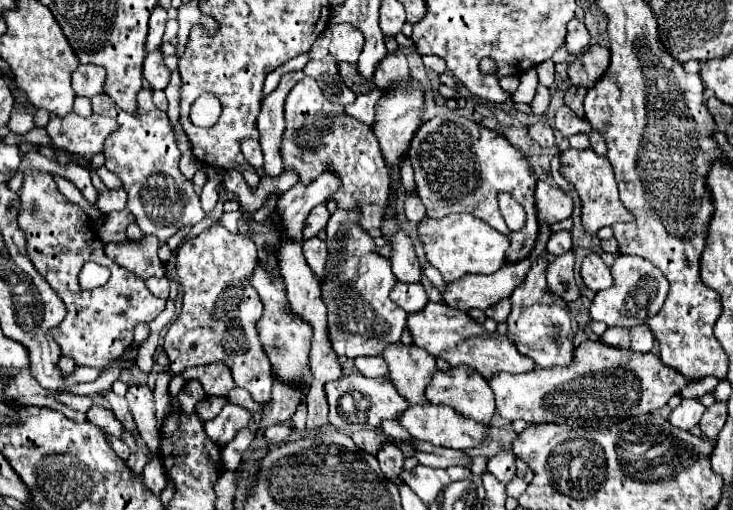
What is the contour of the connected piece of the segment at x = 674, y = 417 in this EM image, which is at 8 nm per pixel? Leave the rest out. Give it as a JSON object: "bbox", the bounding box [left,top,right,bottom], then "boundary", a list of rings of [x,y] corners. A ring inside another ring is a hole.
{"bbox":[669,397,707,431],"boundary":[[[695,397],[695,399],[683,399],[681,405],[671,411],[669,421],[671,421],[671,425],[675,425],[675,427],[679,427],[683,431],[691,431],[699,423],[699,419],[705,413],[705,409],[707,407],[701,403],[699,397]]]}

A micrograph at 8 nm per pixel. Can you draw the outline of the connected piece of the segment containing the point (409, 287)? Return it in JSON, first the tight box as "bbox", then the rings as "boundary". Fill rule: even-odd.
{"bbox":[391,281,427,315],"boundary":[[[397,281],[397,285],[391,291],[391,301],[395,301],[407,315],[411,315],[411,313],[419,313],[423,305],[427,305],[427,295],[419,281],[417,283]]]}

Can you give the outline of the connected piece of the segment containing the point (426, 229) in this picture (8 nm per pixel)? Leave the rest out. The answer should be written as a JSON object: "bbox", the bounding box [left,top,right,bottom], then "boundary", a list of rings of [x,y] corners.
{"bbox":[417,213,511,283],"boundary":[[[455,213],[443,219],[423,219],[417,225],[417,233],[425,251],[427,261],[439,269],[447,283],[459,281],[465,275],[473,273],[495,273],[505,263],[505,251],[511,241],[503,233],[489,227],[485,221],[479,221],[467,213]]]}

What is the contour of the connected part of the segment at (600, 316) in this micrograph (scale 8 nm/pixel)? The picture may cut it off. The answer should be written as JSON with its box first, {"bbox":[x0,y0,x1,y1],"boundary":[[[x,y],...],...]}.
{"bbox":[591,255,669,327],"boundary":[[[617,255],[613,267],[611,267],[615,285],[607,291],[599,291],[591,303],[591,317],[593,321],[603,321],[609,327],[635,327],[647,323],[649,317],[659,313],[663,307],[663,301],[669,293],[669,281],[667,277],[649,261],[635,255]]]}

